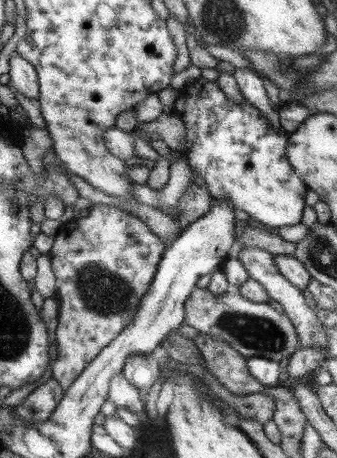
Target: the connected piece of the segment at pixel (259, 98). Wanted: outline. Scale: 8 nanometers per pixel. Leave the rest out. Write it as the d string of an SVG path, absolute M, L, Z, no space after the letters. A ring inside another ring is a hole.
M236 68L231 73L237 83L238 89L245 101L250 103L254 109L258 109L261 115L270 123L273 131L280 133L283 130L278 121L278 113L272 110L266 91L264 91L263 81L256 76L252 70Z

